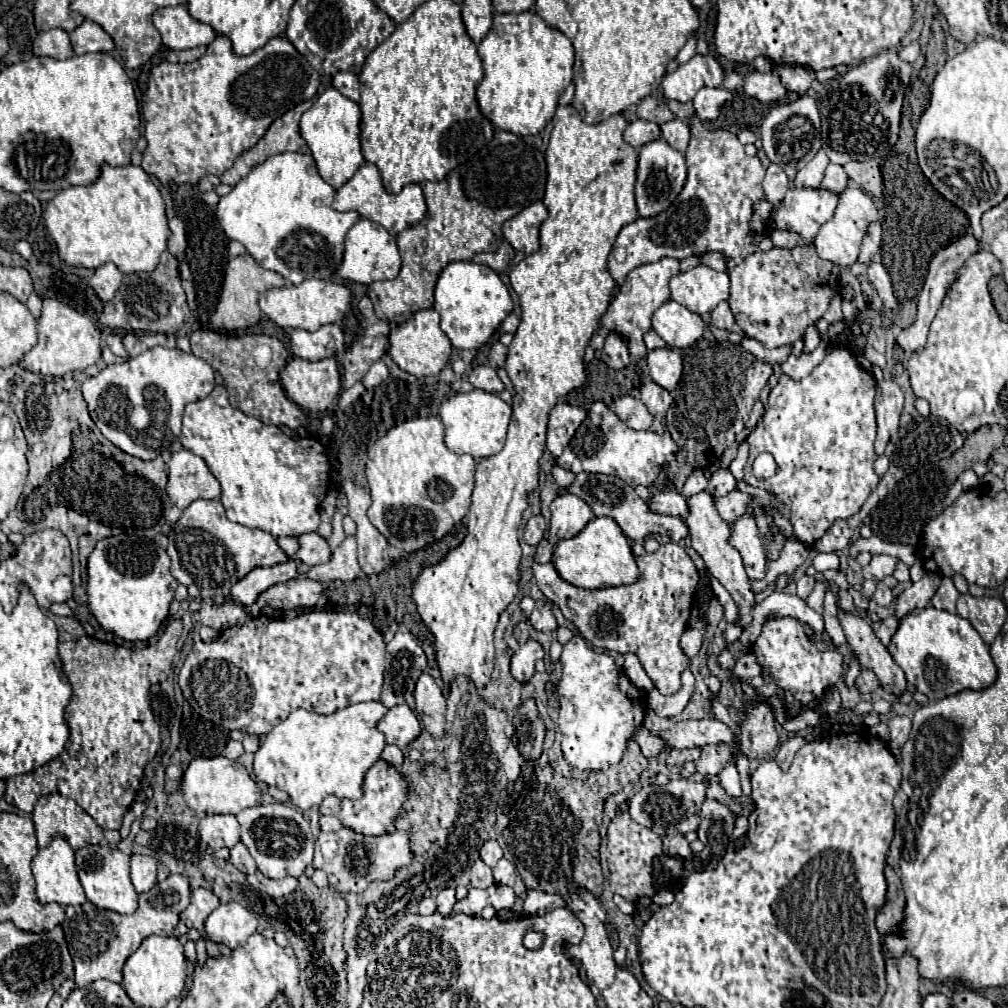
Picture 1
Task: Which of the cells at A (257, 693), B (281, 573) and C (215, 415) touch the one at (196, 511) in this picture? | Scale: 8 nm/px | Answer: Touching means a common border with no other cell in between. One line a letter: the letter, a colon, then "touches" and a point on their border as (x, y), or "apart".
A: apart
B: touches (257, 567)
C: touches (242, 523)

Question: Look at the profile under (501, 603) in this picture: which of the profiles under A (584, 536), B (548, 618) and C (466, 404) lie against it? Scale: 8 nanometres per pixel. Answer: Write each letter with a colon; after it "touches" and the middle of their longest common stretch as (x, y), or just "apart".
A: apart
B: apart
C: touches (505, 439)

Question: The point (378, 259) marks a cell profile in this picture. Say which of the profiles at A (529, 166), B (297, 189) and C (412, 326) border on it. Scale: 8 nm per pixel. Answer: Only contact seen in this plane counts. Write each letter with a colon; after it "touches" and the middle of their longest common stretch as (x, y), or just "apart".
A: touches (400, 266)
B: touches (343, 249)
C: apart

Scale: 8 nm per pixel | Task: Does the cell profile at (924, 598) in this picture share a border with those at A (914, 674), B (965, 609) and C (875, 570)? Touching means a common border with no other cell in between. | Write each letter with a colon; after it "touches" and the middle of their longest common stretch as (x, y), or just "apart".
A: touches (914, 611)
B: apart
C: apart

